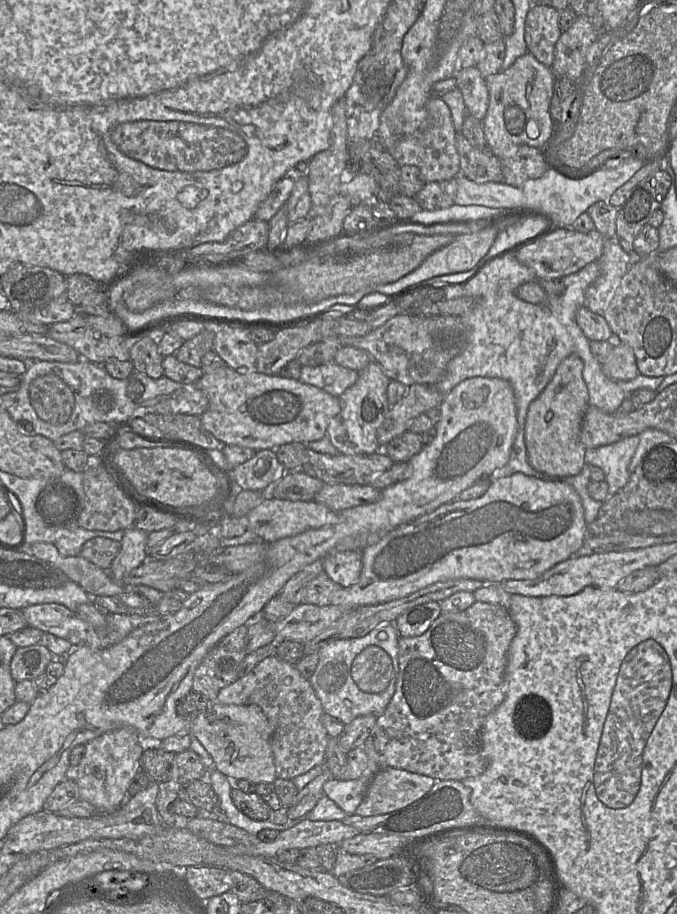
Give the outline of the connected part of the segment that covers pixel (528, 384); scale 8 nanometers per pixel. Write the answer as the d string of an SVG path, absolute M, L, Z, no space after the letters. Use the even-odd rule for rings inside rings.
M509 251L489 260L474 276L457 288L449 283L445 285L445 299L469 296L474 299L474 305L459 317L466 329L466 343L463 350L449 362L445 375L435 384L436 389L447 395L463 380L480 376L507 380L514 390L518 431L508 464L496 470L490 476L493 479L514 473L543 480L561 478L538 472L529 464L525 422L530 404L541 394L566 357L575 354L583 361L582 376L588 388L590 406L614 414L626 398L618 383L605 375L602 364L593 356L591 341L576 321L579 304L572 299L575 294L570 293L571 289L566 289L563 278L538 280L547 294L544 305L526 302L515 294L519 285L535 280L537 278L533 270L519 262L514 251Z

